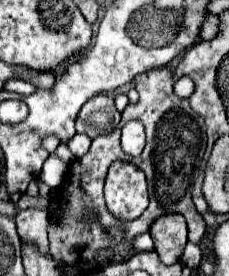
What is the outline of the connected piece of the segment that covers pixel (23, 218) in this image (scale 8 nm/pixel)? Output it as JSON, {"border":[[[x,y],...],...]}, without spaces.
{"border":[[[26,208],[16,214],[16,228],[20,238],[26,242],[34,242],[40,252],[48,252],[48,234],[46,234],[46,210]]]}

